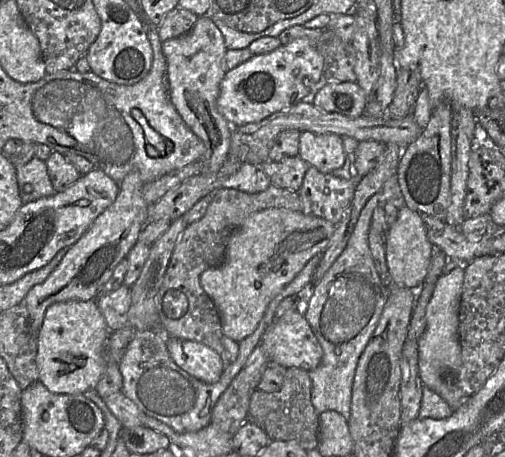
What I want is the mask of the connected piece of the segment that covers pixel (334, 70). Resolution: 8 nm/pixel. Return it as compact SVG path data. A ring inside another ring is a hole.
M295 25L282 31L279 36L282 44L287 44L294 39L301 38L310 42L322 55L324 60L324 78L330 82L356 82L354 72L355 51L351 42L342 40L334 31L329 28L306 28L302 25Z

